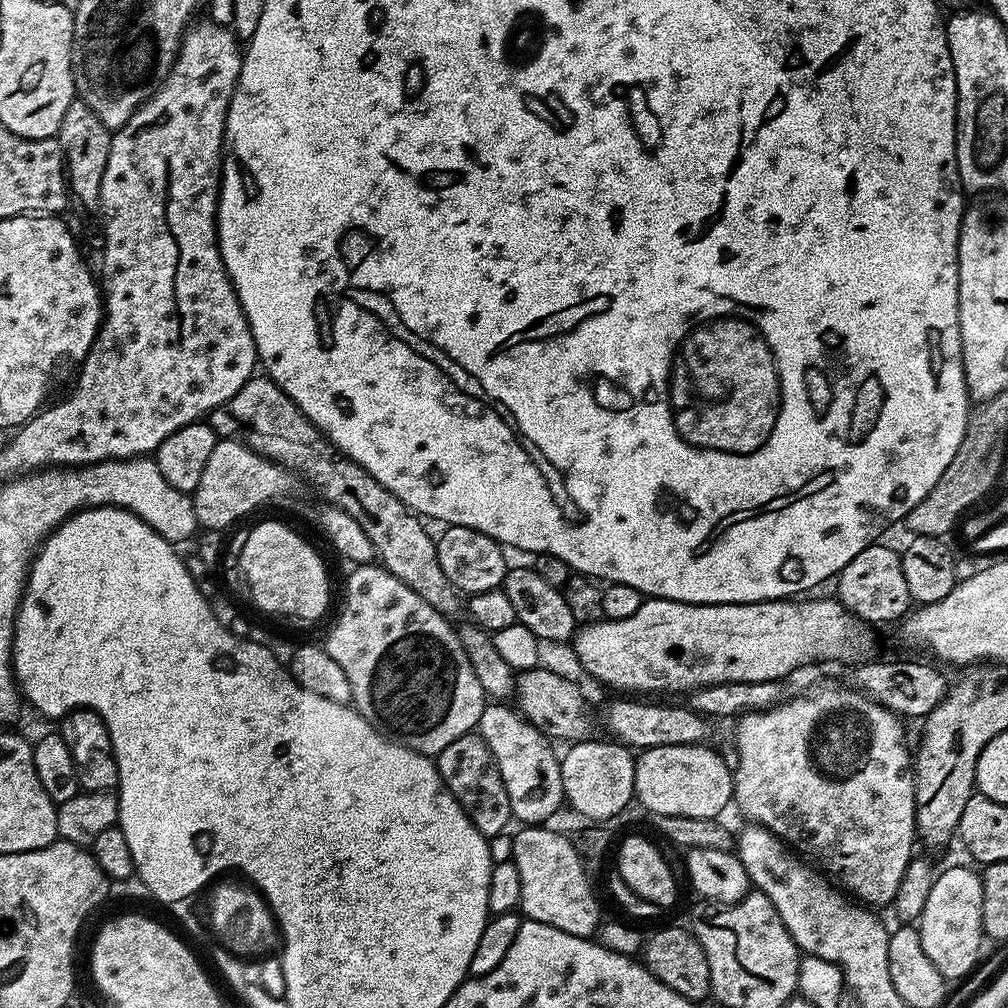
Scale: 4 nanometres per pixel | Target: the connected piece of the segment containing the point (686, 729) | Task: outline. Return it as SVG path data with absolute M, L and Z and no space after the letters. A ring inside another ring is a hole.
M616 696L604 708L604 724L613 732L615 739L629 750L643 750L654 746L686 746L704 744L712 728L699 712L680 704L646 704L645 699Z

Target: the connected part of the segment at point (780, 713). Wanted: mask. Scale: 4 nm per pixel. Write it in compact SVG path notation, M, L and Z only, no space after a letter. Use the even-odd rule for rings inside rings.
M828 684L825 688L816 688L813 692L806 693L805 696L793 695L783 704L775 704L774 707L767 708L764 712L746 712L739 717L735 721L736 764L734 760L732 799L734 808L745 816L745 821L767 828L801 857L807 858L817 869L827 873L841 889L847 890L857 901L868 906L877 906L876 904L888 906L898 894L898 882L902 882L902 874L906 874L906 866L912 860L914 855L912 847L917 847L918 844L914 756L910 748L908 752L907 746L904 745L905 721L886 706L864 695L863 691L852 686L847 687L843 688L840 684Z

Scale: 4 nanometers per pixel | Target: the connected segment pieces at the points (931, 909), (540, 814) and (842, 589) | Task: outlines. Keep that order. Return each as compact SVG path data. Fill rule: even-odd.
M972 868L941 871L930 890L930 898L926 898L926 910L922 910L918 921L922 950L926 950L926 958L938 966L948 982L962 979L975 966L980 956L980 943L986 940L982 922L981 873Z
M504 702L485 703L478 733L492 752L494 762L502 774L506 794L510 794L512 815L522 824L538 826L548 819L565 803L562 786L561 757L551 748L549 737L536 729L515 707L507 708Z
M884 542L871 544L862 554L858 554L835 577L835 595L848 612L869 626L888 624L891 620L899 621L909 615L914 601L910 590L906 590L906 574L902 574L901 553L887 548Z

